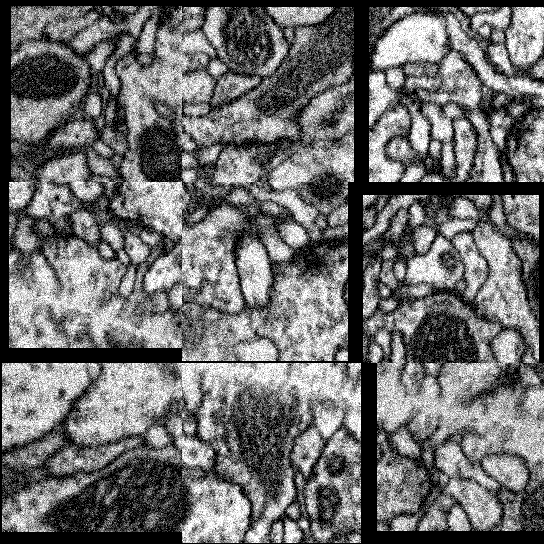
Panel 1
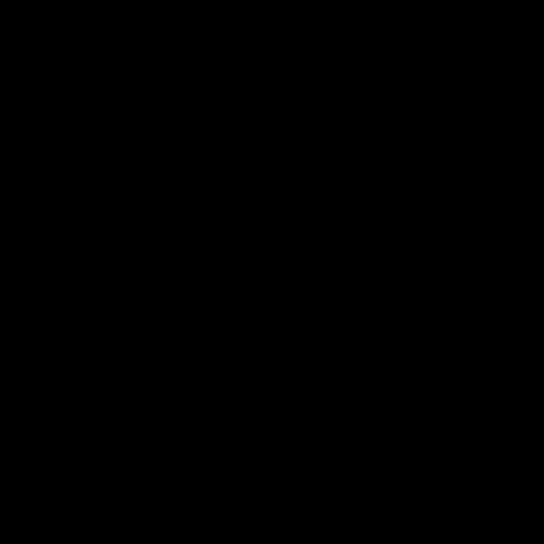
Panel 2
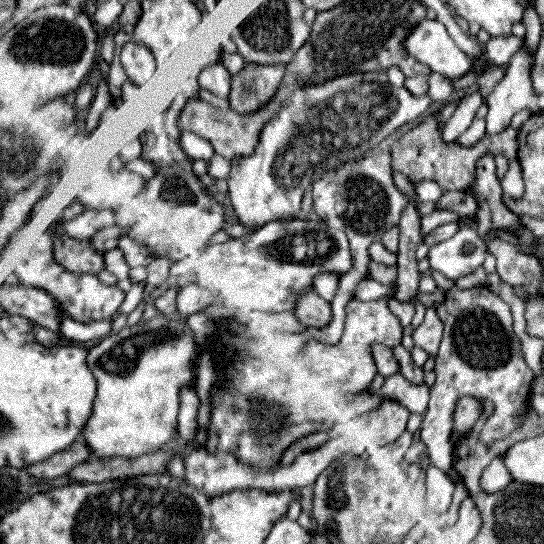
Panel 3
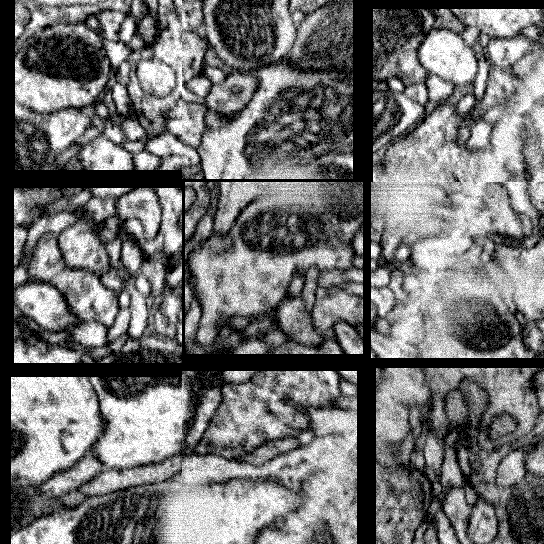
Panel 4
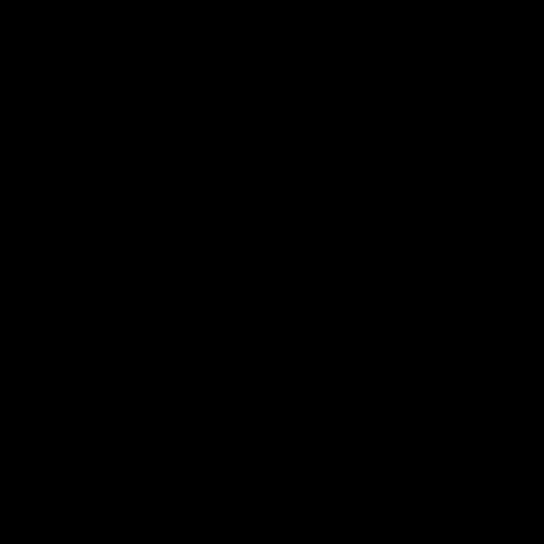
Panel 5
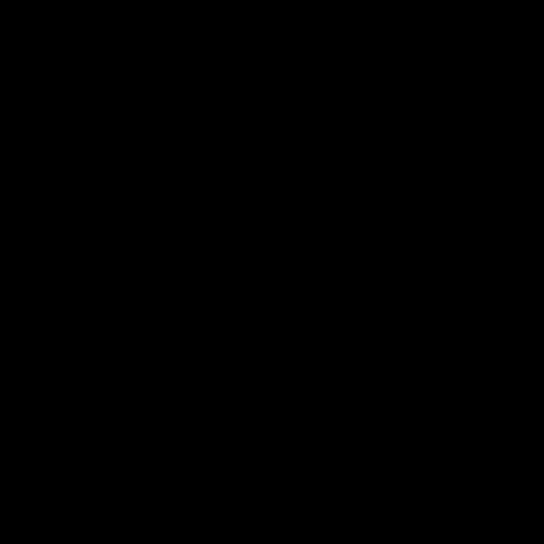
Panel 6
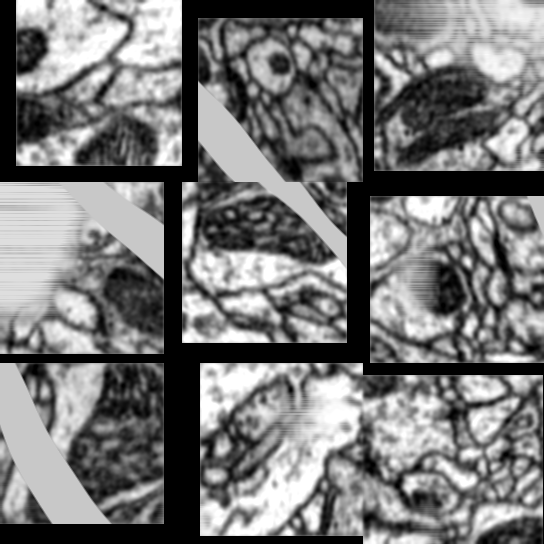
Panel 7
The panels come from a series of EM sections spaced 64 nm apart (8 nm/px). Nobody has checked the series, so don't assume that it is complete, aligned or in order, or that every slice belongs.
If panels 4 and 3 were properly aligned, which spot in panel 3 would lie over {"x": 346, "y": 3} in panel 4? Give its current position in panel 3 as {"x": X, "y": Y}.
{"x": 361, "y": 0}

